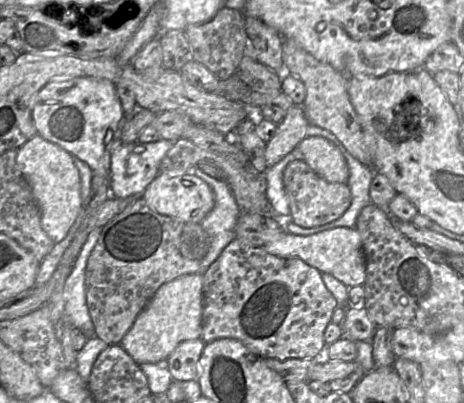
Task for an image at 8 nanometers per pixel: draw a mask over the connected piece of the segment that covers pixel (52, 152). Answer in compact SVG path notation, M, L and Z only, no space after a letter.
M36 134L18 149L17 166L28 181L40 208L43 230L55 243L60 242L82 208L81 179L73 155Z

